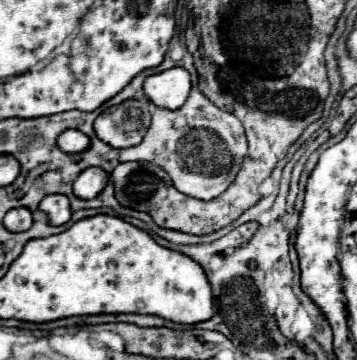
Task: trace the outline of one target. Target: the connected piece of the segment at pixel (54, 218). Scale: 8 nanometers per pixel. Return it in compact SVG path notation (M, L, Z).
M63 194L45 196L39 204L39 210L49 216L49 222L53 226L61 226L71 220L71 206L69 206L67 196L63 196Z

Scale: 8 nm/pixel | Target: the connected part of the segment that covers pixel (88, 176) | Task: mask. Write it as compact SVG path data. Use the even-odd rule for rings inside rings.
M87 168L73 182L73 194L77 198L83 198L83 200L95 198L105 188L107 178L109 178L107 172L101 168Z

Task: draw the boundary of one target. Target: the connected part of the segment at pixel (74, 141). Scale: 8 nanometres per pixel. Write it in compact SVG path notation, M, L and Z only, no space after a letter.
M65 130L57 138L57 146L67 154L75 154L89 148L89 138L79 130Z

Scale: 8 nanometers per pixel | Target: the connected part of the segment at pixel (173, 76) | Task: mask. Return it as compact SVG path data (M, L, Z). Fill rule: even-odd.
M169 68L147 76L143 82L145 96L159 108L177 110L183 106L191 90L191 78L185 68Z

